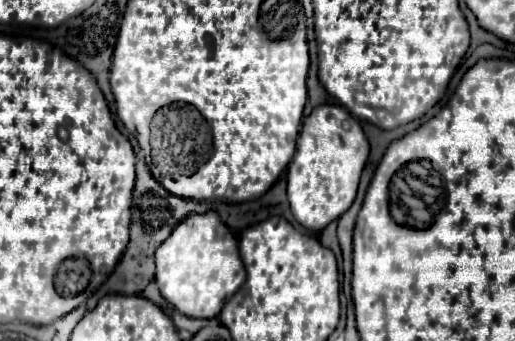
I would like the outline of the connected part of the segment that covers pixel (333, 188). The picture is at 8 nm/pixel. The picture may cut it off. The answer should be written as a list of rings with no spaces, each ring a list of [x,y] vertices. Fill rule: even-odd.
[[[323,104],[303,122],[297,152],[287,168],[287,196],[297,222],[313,232],[337,220],[355,200],[361,170],[369,156],[369,142],[357,120],[339,104]]]

